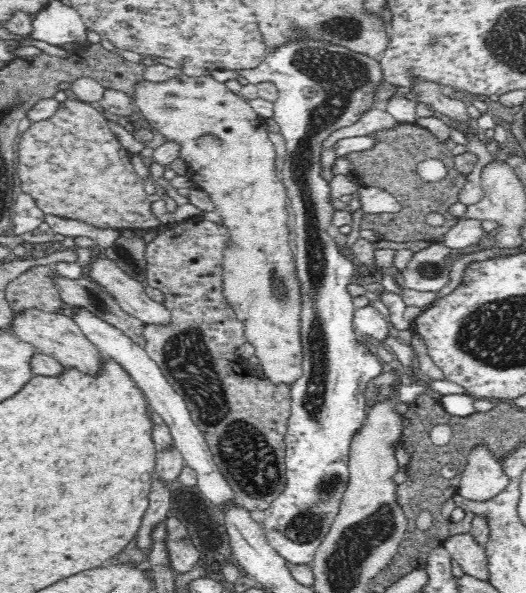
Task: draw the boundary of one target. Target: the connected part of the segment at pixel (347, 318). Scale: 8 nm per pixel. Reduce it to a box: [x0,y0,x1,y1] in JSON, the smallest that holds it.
[210,40,387,563]

